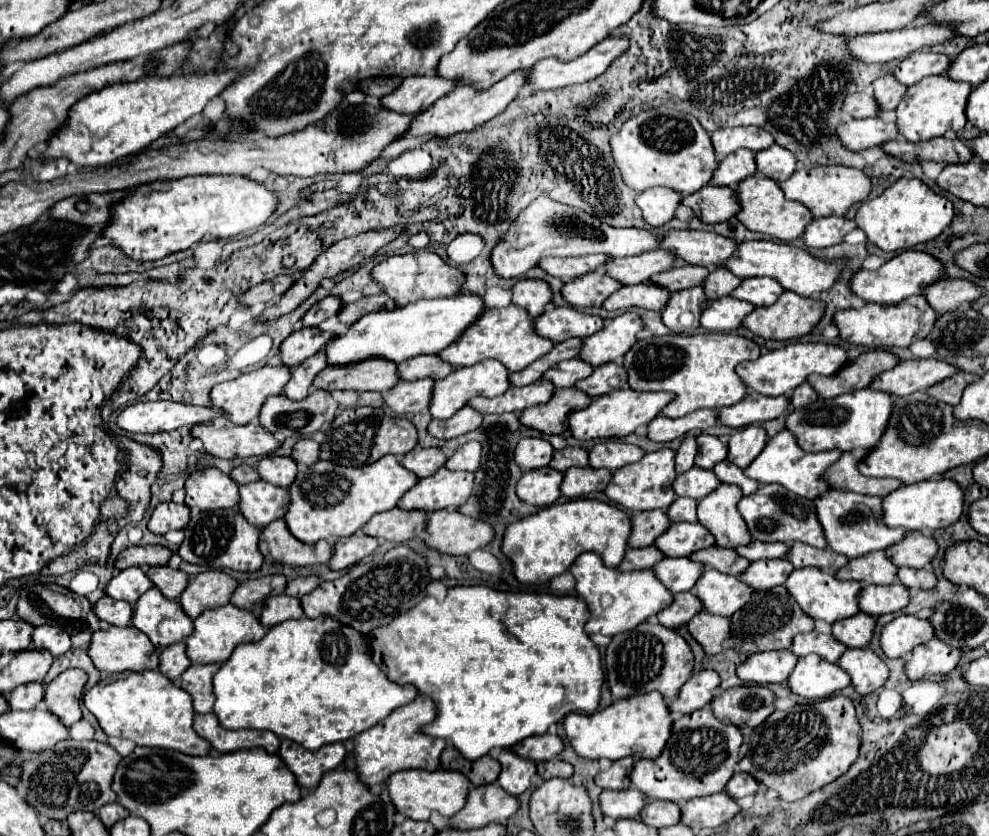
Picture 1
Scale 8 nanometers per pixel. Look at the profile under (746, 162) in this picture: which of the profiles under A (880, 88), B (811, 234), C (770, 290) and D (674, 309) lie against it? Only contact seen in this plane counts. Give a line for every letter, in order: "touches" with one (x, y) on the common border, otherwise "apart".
A: apart
B: apart
C: apart
D: apart

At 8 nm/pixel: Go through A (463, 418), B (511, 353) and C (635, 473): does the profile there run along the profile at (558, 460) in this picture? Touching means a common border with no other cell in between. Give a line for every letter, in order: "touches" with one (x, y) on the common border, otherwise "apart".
A: apart
B: apart
C: apart

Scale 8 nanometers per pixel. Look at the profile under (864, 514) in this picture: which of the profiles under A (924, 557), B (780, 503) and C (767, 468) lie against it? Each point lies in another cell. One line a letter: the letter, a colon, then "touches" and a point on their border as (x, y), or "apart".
A: touches (897, 542)
B: touches (820, 523)
C: touches (821, 493)

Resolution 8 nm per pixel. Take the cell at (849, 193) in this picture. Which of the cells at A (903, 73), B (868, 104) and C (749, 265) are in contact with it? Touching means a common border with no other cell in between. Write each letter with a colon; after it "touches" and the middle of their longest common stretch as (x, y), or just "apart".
A: apart
B: apart
C: apart

